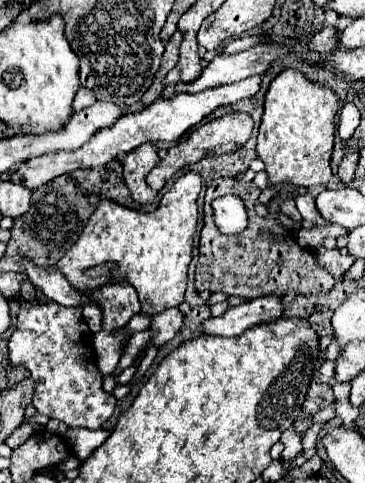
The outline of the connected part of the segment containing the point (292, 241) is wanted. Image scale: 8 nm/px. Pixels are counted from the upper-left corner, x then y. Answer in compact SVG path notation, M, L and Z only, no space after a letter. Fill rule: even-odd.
M218 178L212 180L206 188L204 196L204 228L200 234L200 260L196 266L196 290L210 290L210 292L224 292L228 296L240 296L244 300L262 298L262 296L298 296L298 294L328 294L336 280L322 270L314 258L314 254L302 248L292 232L276 222L280 214L278 206L284 198L274 200L268 204L268 216L260 218L254 212L254 202L258 200L260 190L254 182L238 182L234 178ZM234 194L242 198L246 212L248 212L248 228L240 234L222 236L214 224L212 206L210 202L218 196Z

